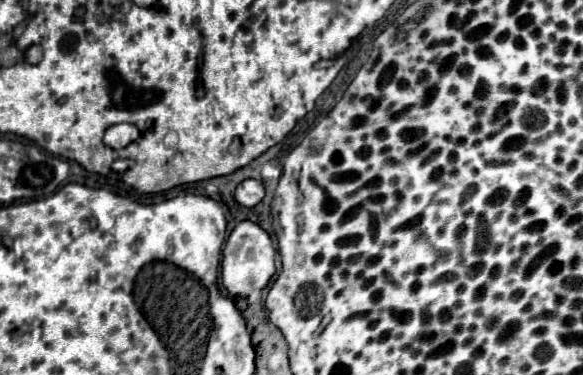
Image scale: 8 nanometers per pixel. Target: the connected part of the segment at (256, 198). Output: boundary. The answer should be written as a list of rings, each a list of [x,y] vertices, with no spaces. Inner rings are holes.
[[[253,178],[243,180],[243,182],[237,186],[237,190],[235,190],[235,200],[237,200],[241,206],[245,206],[245,208],[257,206],[257,204],[263,200],[263,196],[265,196],[265,186],[263,186],[263,182],[261,182],[261,180],[253,180]]]

